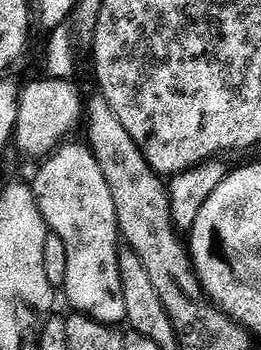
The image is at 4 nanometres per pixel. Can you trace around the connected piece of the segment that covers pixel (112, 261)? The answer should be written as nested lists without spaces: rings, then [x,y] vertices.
[[[61,145],[41,165],[45,166],[37,172],[36,182],[31,183],[32,192],[40,203],[40,211],[49,231],[62,236],[66,244],[66,280],[62,293],[68,297],[71,309],[107,326],[119,327],[126,319],[126,303],[122,297],[122,276],[118,276],[118,241],[122,235],[116,222],[114,196],[110,196],[110,184],[106,184],[106,176],[102,176],[102,168],[91,149],[87,145],[68,145]]]

